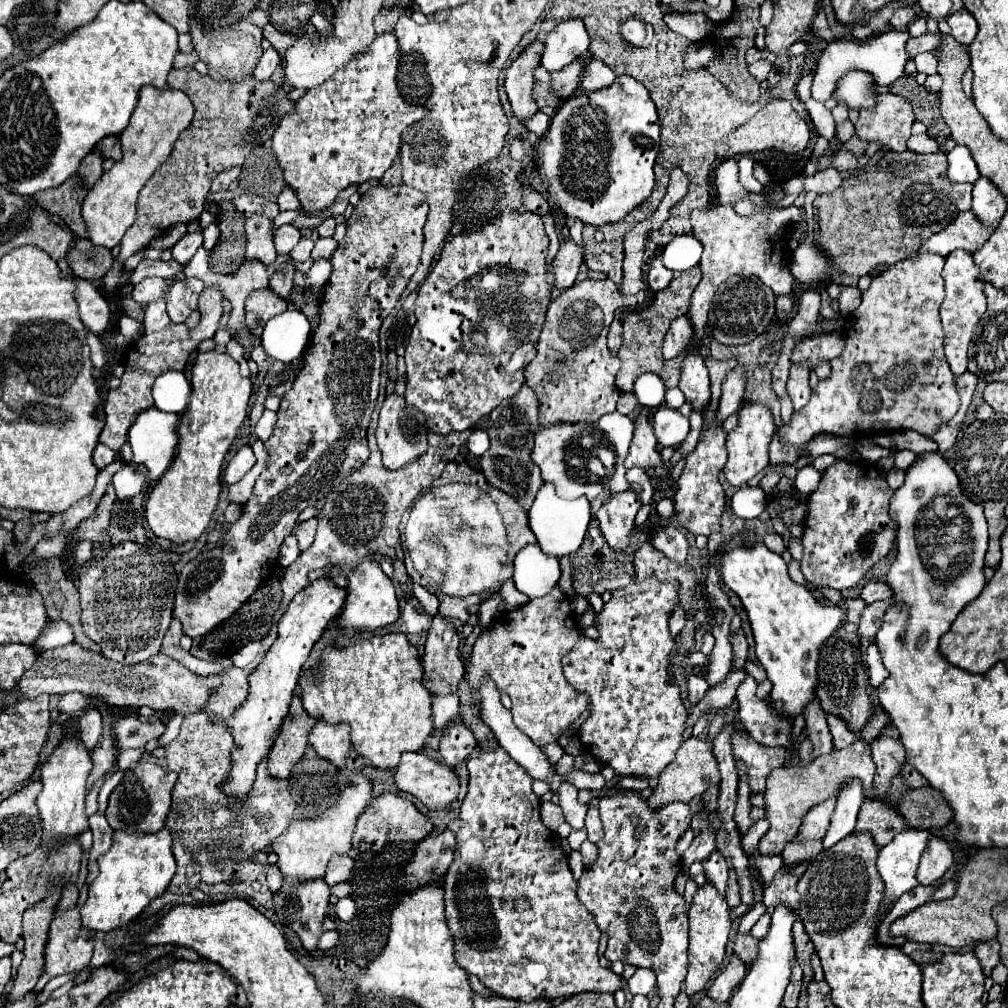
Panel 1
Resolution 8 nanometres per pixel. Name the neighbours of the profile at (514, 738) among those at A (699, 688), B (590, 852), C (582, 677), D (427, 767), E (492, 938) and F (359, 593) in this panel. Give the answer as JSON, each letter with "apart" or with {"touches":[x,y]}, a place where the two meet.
{"A":"apart","B":"apart","C":"apart","D":"apart","E":{"touches":[517,762]},"F":"apart"}

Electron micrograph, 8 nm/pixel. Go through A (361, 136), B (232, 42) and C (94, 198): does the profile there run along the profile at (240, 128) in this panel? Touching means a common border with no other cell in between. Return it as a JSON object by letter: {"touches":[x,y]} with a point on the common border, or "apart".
{"A":{"touches":[281,119]},"B":{"touches":[228,80]},"C":{"touches":[164,160]}}

